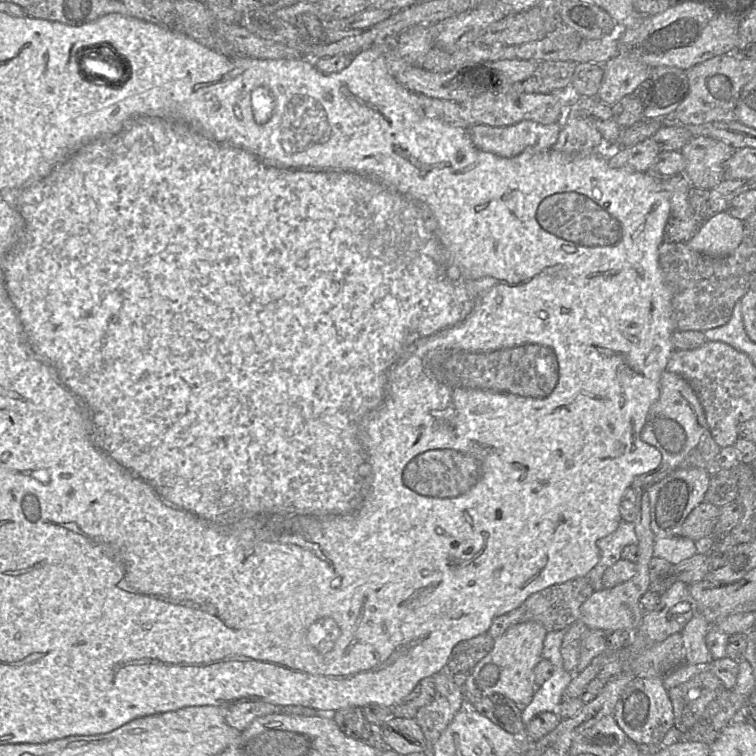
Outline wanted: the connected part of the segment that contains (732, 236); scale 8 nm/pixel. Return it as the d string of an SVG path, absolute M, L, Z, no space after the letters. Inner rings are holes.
M724 211L702 220L696 234L687 243L697 252L725 257L735 251L744 235L744 222Z

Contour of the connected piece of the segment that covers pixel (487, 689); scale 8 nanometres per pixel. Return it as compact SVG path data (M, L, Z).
M527 621L508 628L494 639L492 650L468 673L463 687L465 706L468 701L493 694L501 694L515 702L523 711L535 693L534 668L543 659L542 651L548 631L540 623Z

